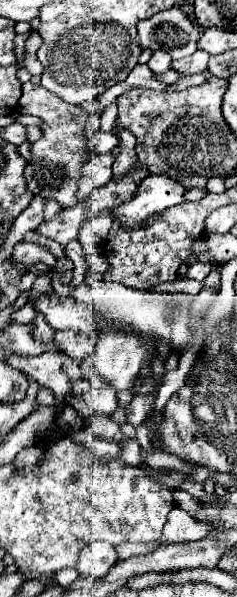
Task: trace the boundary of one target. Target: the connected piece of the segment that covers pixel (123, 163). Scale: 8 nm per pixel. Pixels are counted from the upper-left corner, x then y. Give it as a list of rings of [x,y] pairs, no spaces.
[[[119,122],[113,124],[113,132],[117,132],[117,138],[119,138],[119,156],[113,164],[113,178],[123,178],[125,174],[131,172],[133,164],[137,162],[137,156],[135,156],[135,144],[137,144],[137,138],[131,136],[129,130],[125,130]]]

